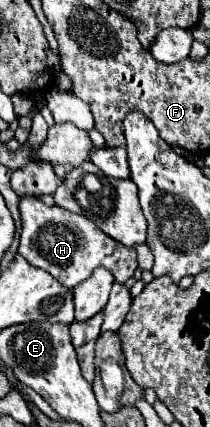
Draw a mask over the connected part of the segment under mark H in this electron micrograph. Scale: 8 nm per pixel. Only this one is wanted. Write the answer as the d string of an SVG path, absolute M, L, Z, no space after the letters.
M25 196L19 202L21 212L21 244L19 254L33 266L47 270L63 286L75 288L79 282L87 280L97 266L111 270L119 284L125 284L137 270L135 250L121 246L107 234L101 232L97 224L81 214L73 214L61 206L45 206L35 196Z

